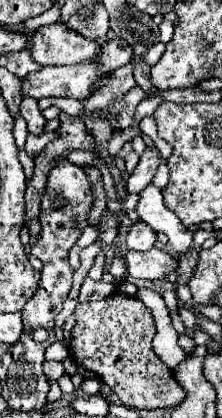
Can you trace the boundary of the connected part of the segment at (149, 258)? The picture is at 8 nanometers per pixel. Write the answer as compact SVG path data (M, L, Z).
M153 247L147 253L129 249L123 259L125 259L129 275L135 277L135 279L161 281L165 277L165 273L169 273L169 271L173 271L177 267L177 259L167 255L165 251L161 251L157 247Z

